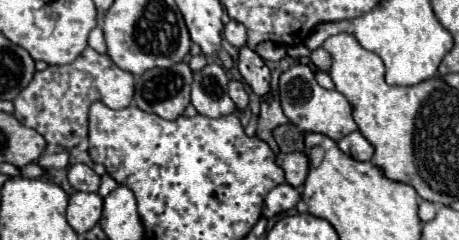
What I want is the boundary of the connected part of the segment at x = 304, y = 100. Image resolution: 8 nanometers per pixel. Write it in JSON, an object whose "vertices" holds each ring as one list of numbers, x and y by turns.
{"vertices":[[290,66,290,70,280,76,280,104,292,124,300,126,304,132,324,134,336,142,358,128,352,118,352,106,346,96,336,90,322,88,308,66]]}

